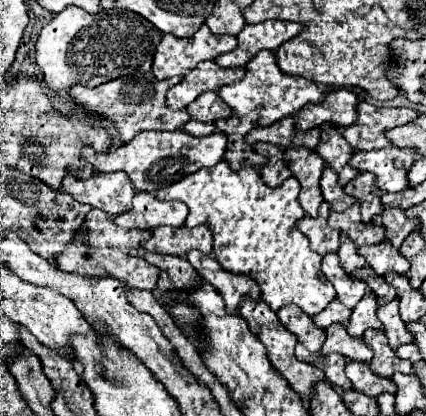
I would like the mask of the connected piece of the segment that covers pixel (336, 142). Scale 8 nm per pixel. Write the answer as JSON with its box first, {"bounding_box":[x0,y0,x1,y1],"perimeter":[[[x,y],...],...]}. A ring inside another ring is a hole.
{"bounding_box":[316,125,358,187],"perimeter":[[[324,125],[316,153],[328,167],[332,167],[336,171],[338,185],[344,187],[348,181],[352,181],[358,175],[358,171],[350,169],[350,165],[348,165],[354,151],[350,149],[350,145],[346,145],[346,139],[342,137],[342,129]]]}

